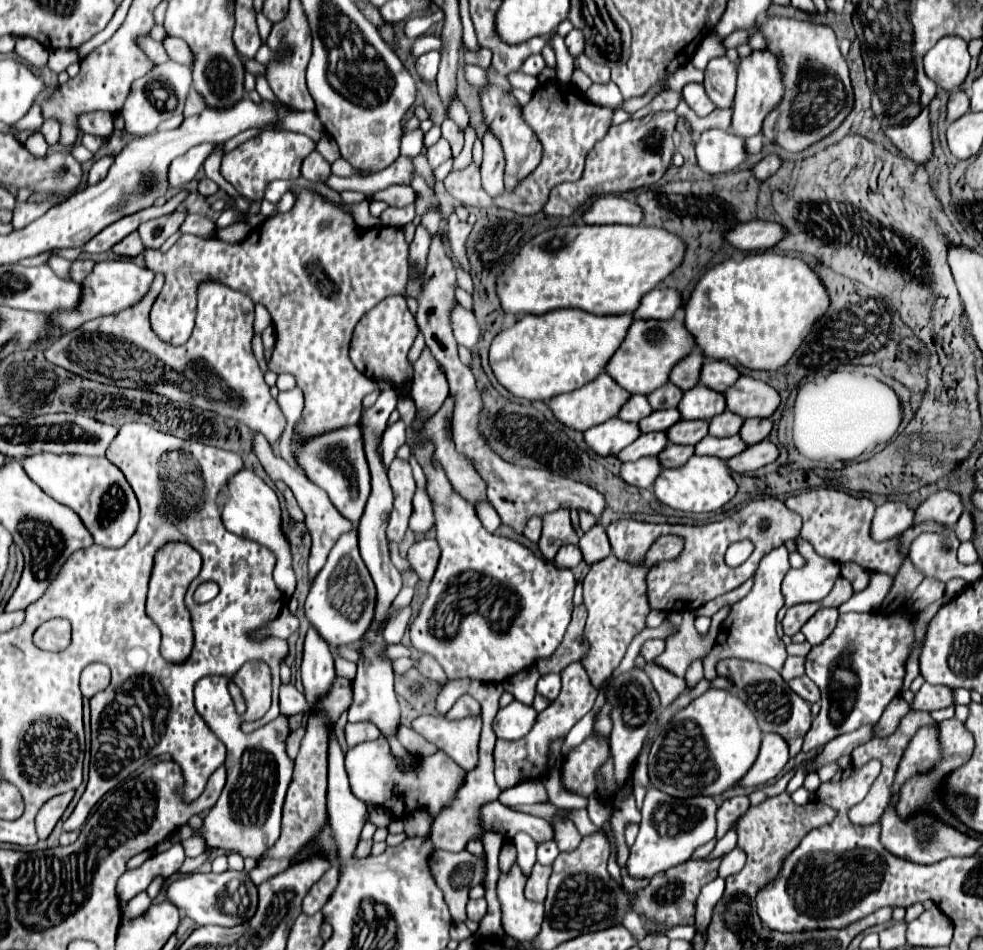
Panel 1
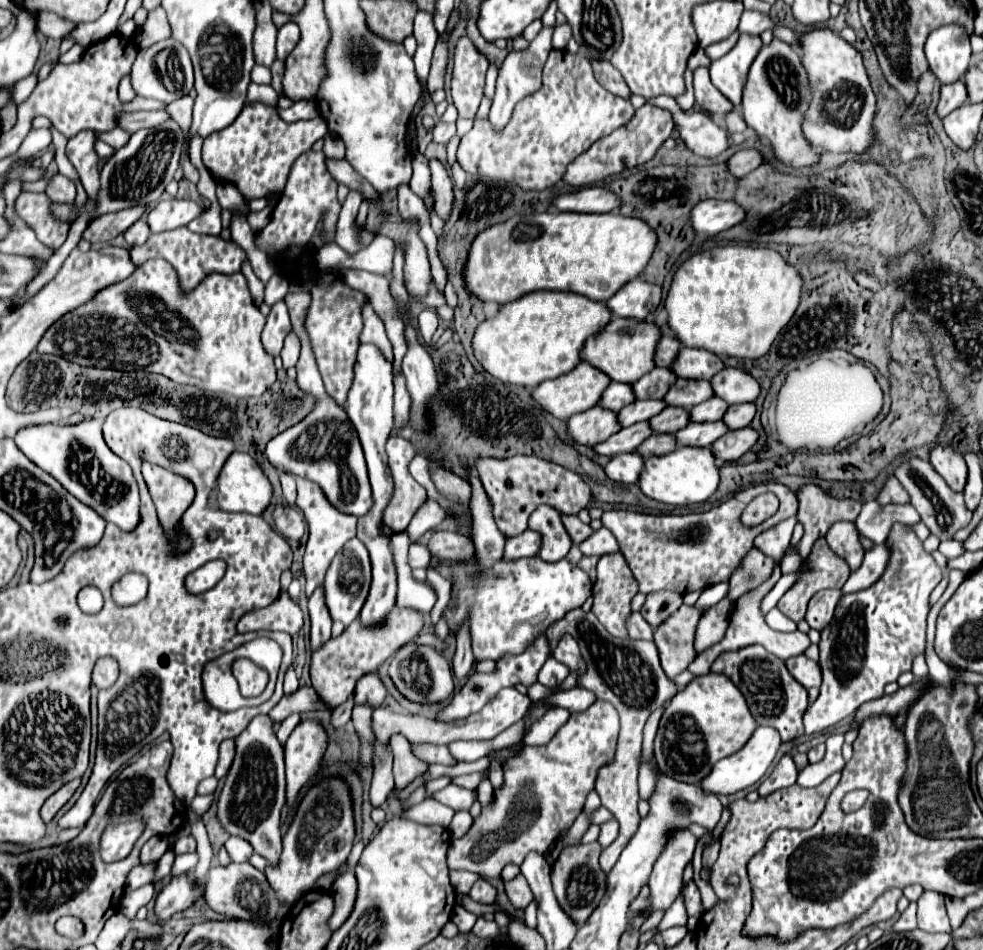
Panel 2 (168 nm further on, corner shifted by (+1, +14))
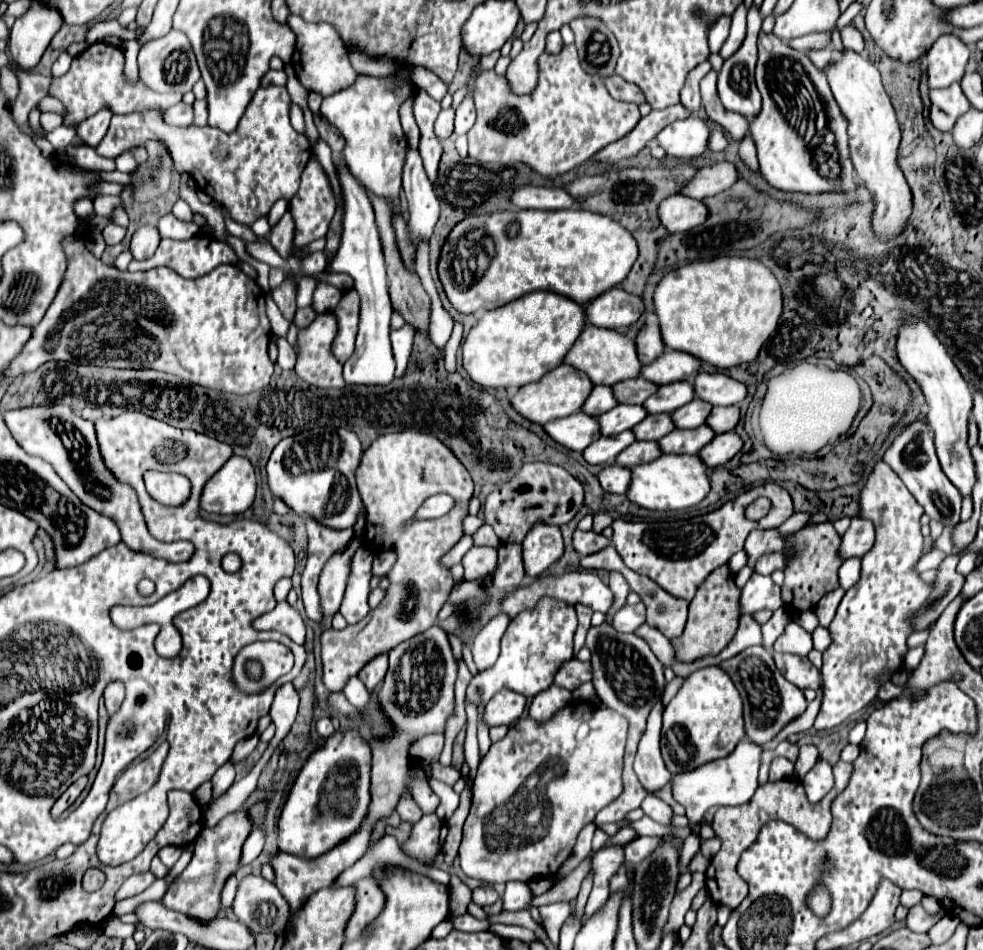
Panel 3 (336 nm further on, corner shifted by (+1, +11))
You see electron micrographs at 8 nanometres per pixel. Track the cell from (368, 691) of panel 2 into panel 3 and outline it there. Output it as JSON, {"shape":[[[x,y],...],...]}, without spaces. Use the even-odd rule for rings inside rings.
{"shape":[[[388,654],[376,656],[370,664],[366,664],[366,668],[362,668],[362,672],[358,674],[358,678],[364,682],[366,690],[372,692],[386,676],[386,668],[388,668]]]}

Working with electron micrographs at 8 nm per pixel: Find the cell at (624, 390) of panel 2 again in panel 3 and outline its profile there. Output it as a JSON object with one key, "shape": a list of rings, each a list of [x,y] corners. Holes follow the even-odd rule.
{"shape":[[[594,386],[594,390],[588,396],[582,412],[590,414],[590,416],[600,416],[600,414],[612,410],[616,404],[618,404],[618,400],[616,400],[614,390],[610,386]]]}

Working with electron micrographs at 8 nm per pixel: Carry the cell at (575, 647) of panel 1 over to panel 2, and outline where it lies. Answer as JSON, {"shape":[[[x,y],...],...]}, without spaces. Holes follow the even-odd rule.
{"shape":[[[574,609],[566,613],[564,619],[550,625],[548,639],[550,639],[552,649],[556,647],[562,633],[570,633],[574,639],[578,639],[580,653],[586,661],[586,673],[580,677],[580,685],[584,689],[594,691],[598,699],[612,703],[616,711],[620,713],[620,739],[618,739],[616,759],[614,763],[600,769],[598,781],[596,781],[596,793],[602,799],[602,807],[612,811],[616,821],[620,823],[618,839],[610,847],[606,847],[600,855],[602,871],[610,873],[622,849],[628,845],[628,841],[634,837],[640,825],[640,815],[638,815],[636,805],[638,805],[638,755],[642,749],[644,723],[650,717],[650,713],[658,709],[664,701],[672,699],[678,689],[660,667],[658,649],[654,641],[634,641],[628,637],[626,639],[610,637],[604,625],[594,617],[594,613],[584,613],[582,609]]]}

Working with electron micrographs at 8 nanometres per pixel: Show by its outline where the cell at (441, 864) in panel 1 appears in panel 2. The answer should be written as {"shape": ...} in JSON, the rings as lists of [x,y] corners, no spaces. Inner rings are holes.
{"shape":[[[596,701],[586,711],[572,713],[570,719],[556,731],[556,735],[552,737],[548,745],[542,745],[542,747],[524,745],[518,755],[504,759],[502,761],[504,783],[500,789],[494,791],[494,803],[488,807],[482,807],[482,813],[474,819],[474,825],[470,827],[470,831],[464,837],[454,839],[450,843],[448,867],[466,869],[490,879],[490,877],[500,877],[502,869],[508,863],[522,865],[526,853],[530,851],[544,855],[548,847],[560,837],[560,833],[570,829],[570,825],[582,811],[588,793],[594,789],[598,769],[614,761],[618,731],[620,731],[618,711],[606,701]]]}

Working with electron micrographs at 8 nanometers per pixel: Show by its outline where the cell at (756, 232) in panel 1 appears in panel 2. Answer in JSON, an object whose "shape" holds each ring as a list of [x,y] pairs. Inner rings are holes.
{"shape":[[[700,201],[690,213],[690,221],[698,235],[716,235],[740,223],[746,217],[744,209],[734,201]]]}

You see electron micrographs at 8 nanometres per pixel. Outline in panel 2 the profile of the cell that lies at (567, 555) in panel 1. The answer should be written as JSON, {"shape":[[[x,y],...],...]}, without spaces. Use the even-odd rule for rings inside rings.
{"shape":[[[540,505],[528,519],[528,529],[540,533],[542,545],[538,549],[538,557],[546,563],[554,563],[566,557],[572,547],[572,539],[566,533],[558,511],[548,505]]]}

